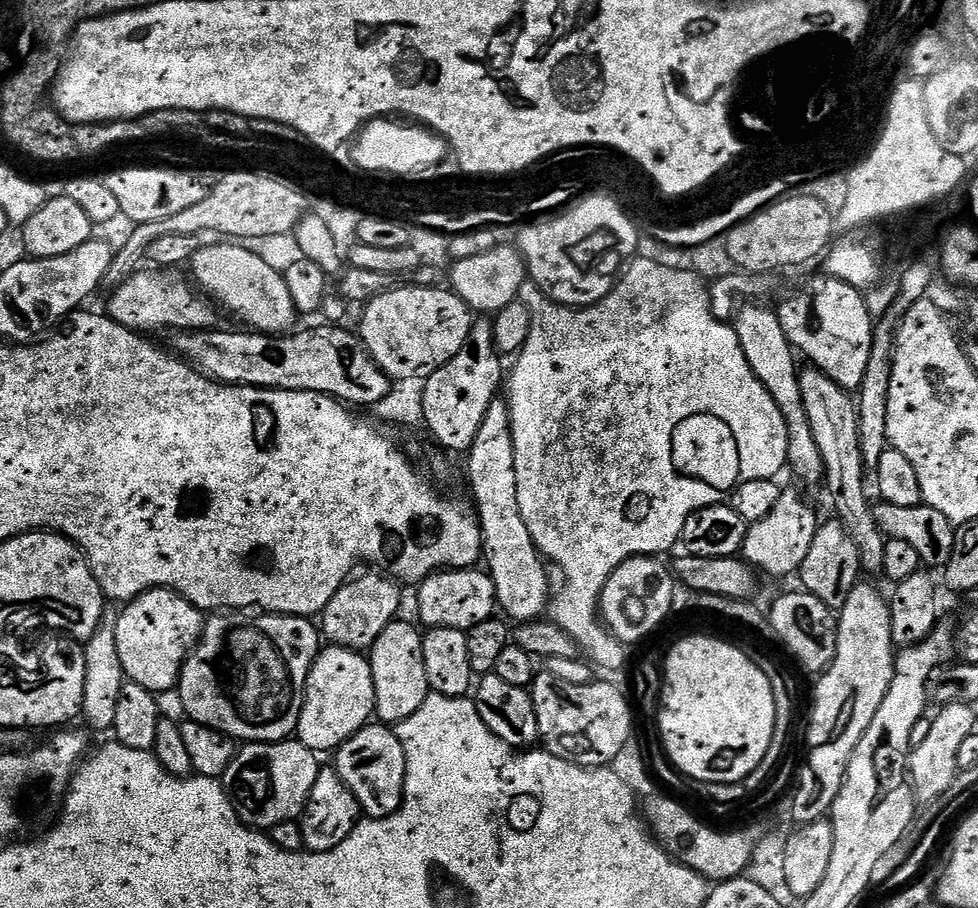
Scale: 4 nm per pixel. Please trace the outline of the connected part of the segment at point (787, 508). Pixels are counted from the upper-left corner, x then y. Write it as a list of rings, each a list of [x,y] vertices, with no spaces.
[[[781,491],[778,502],[766,518],[748,525],[742,556],[757,573],[768,576],[788,576],[799,573],[802,562],[810,550],[810,542],[818,527],[818,520],[812,517],[808,504],[796,492]]]

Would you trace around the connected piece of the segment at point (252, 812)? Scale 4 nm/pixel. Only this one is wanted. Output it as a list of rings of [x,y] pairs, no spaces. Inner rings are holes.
[[[295,738],[276,740],[273,744],[245,743],[236,753],[236,757],[226,766],[222,777],[224,793],[230,798],[238,818],[249,828],[267,830],[278,826],[278,822],[299,821],[308,805],[310,790],[314,790],[314,782],[322,767],[317,753],[311,752],[305,744]]]

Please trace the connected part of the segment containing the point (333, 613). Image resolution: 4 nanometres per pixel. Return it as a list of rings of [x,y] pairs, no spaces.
[[[384,574],[360,576],[349,579],[340,587],[338,594],[330,598],[318,620],[323,639],[338,648],[350,648],[353,652],[367,653],[374,646],[378,634],[386,630],[401,615],[401,585]]]

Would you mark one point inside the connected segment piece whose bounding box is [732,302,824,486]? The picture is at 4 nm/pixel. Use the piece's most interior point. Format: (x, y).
(769, 354)

